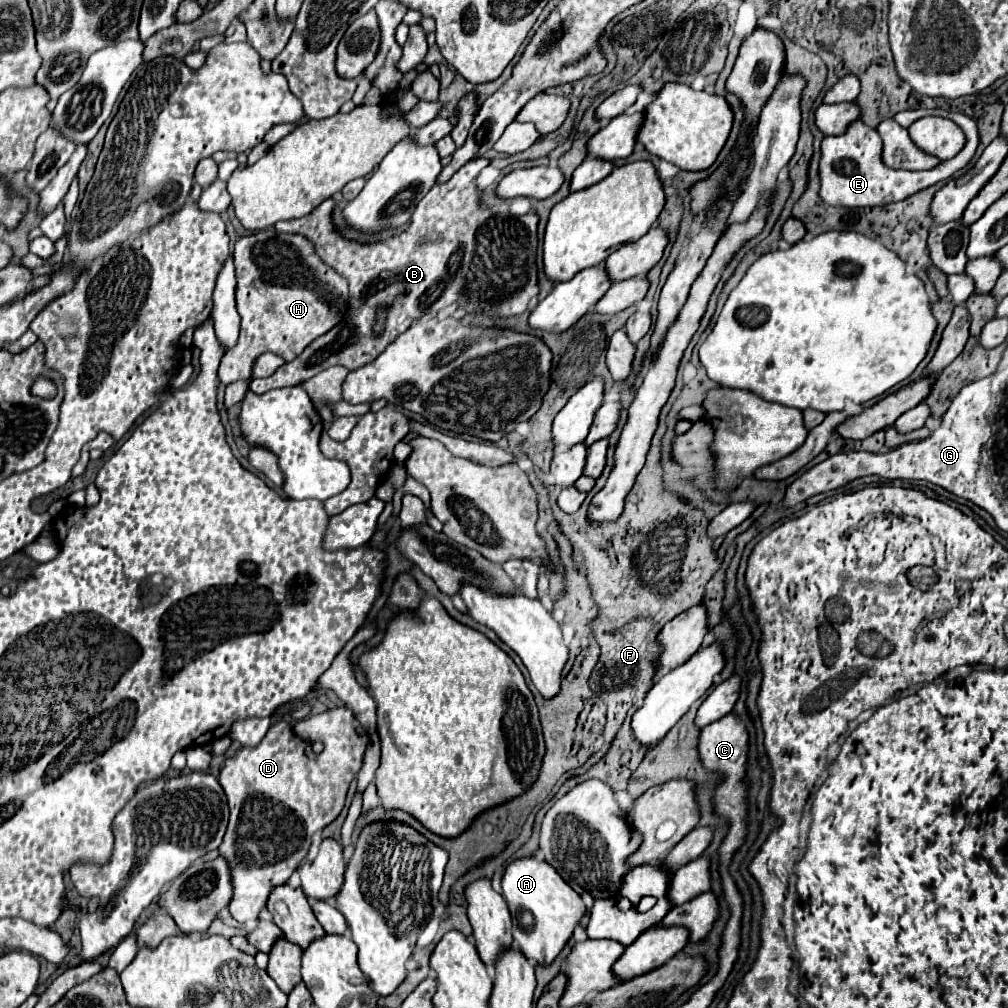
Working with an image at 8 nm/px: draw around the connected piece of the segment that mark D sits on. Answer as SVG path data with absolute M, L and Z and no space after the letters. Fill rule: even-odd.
M338 707L327 710L322 715L308 717L294 725L294 731L288 721L274 721L264 735L264 739L256 747L240 747L232 757L224 761L220 771L220 785L228 797L230 805L230 825L226 837L220 845L220 855L228 857L232 865L232 883L234 883L234 899L230 905L230 913L238 923L258 921L260 911L266 907L266 901L274 887L284 885L290 875L298 869L300 861L306 857L312 835L326 825L330 825L342 811L348 785L352 777L360 771L364 751L370 743L366 729L356 721L350 709ZM328 737L324 751L316 755L308 741L322 741Z

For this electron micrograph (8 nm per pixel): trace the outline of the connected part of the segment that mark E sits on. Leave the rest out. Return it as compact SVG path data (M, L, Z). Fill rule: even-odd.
M926 109L926 115L938 115L956 121L966 133L966 147L952 159L940 163L936 169L930 171L896 171L884 165L882 159L858 155L858 121L852 123L852 129L840 137L824 137L822 141L822 159L820 159L820 199L832 207L874 207L874 205L886 205L904 201L906 197L932 187L938 181L944 181L952 177L956 171L966 167L970 159L974 157L980 137L978 137L978 125L974 119L966 117L964 113L952 113L944 109Z

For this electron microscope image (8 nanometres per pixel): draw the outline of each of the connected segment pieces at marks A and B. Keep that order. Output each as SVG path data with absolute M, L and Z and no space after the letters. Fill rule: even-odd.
M536 857L518 859L508 865L502 877L502 895L512 913L514 947L538 965L550 965L560 955L586 915L582 897L546 861L538 861Z
M480 157L480 159L472 159L472 161L468 161L460 171L456 171L446 183L436 183L430 191L428 191L428 195L424 197L424 201L420 201L420 205L416 207L416 211L414 211L414 215L412 215L412 219L410 219L410 225L408 225L408 229L404 231L404 233L398 233L398 235L394 235L394 237L386 237L386 239L382 239L382 241L378 241L378 243L358 243L358 241L350 241L350 239L346 239L336 227L334 227L334 223L332 223L332 211L334 211L334 207L336 207L336 201L334 199L328 199L328 201L324 201L322 205L318 205L318 209L316 211L312 211L310 215L306 215L306 217L300 217L300 219L290 219L290 221L280 221L280 223L276 223L276 229L278 231L282 231L282 233L298 233L298 235L304 235L304 237L308 237L310 241L314 241L314 245L316 245L316 253L320 255L320 259L324 259L328 265L332 265L342 277L346 277L348 279L348 283L350 283L350 307L348 307L348 313L346 313L346 317L344 317L344 321L340 321L340 325L336 325L332 331L328 331L326 335L322 335L322 337L318 337L316 341L312 341L304 351L302 351L302 355L298 355L294 361L290 361L290 363L286 363L286 365L282 365L272 377L268 377L268 379L254 379L252 381L252 393L258 393L258 395L262 395L262 393L266 393L266 391L270 391L270 389L282 389L282 387L294 387L294 385L300 385L300 383L304 383L304 381L308 381L308 379L312 379L314 375L318 375L322 369L328 369L328 367L332 367L332 365L344 365L346 369L358 369L358 367L364 367L364 365L368 365L368 363L372 363L398 335L402 335L416 319L420 319L420 317L424 317L424 315L436 315L438 313L438 309L444 309L444 307L448 307L450 303L458 303L458 301L462 301L464 303L464 297L466 297L466 301L468 301L468 305L466 305L466 309L468 307L472 307L472 309L484 309L486 313L492 313L492 315L502 315L502 317L512 317L512 315L520 315L520 313L524 313L526 311L526 307L528 307L528 301L532 299L532 297L536 297L538 295L538 291L540 291L540 287L538 287L538 267L536 267L536 251L538 251L538 217L534 215L534 213L528 213L528 215L522 215L522 217L512 217L508 211L506 213L494 213L494 211L490 211L490 209L482 209L480 207L480 191L478 191L478 187L474 185L474 179L480 175L480 171L482 171L482 167L486 167L490 163L490 159L484 159L484 157ZM380 303L390 303L392 307L388 309L388 319L386 319L386 331L384 331L384 335L380 335L380 337L374 337L374 331L372 331L372 325L374 325L374 313L376 313L376 307L380 305Z

